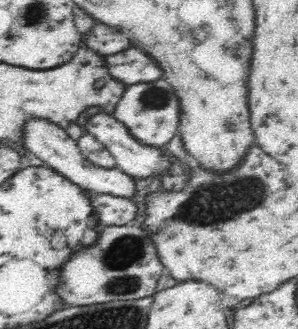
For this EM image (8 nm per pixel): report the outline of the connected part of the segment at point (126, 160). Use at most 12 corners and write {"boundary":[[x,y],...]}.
{"boundary":[[112,113],[86,116],[84,131],[118,169],[149,176],[167,166],[157,148],[129,134]]}

